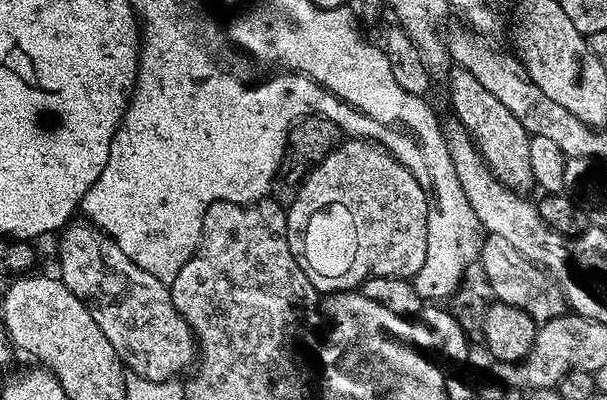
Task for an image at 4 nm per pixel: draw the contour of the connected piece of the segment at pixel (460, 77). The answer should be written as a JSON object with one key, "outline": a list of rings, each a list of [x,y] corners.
{"outline":[[[454,68],[451,72],[450,100],[459,120],[463,122],[459,123],[473,138],[476,149],[490,165],[490,171],[513,190],[526,192],[529,186],[533,187],[535,180],[530,159],[531,135],[526,133],[524,124],[520,124],[520,120],[516,120],[516,116],[468,70]]]}

